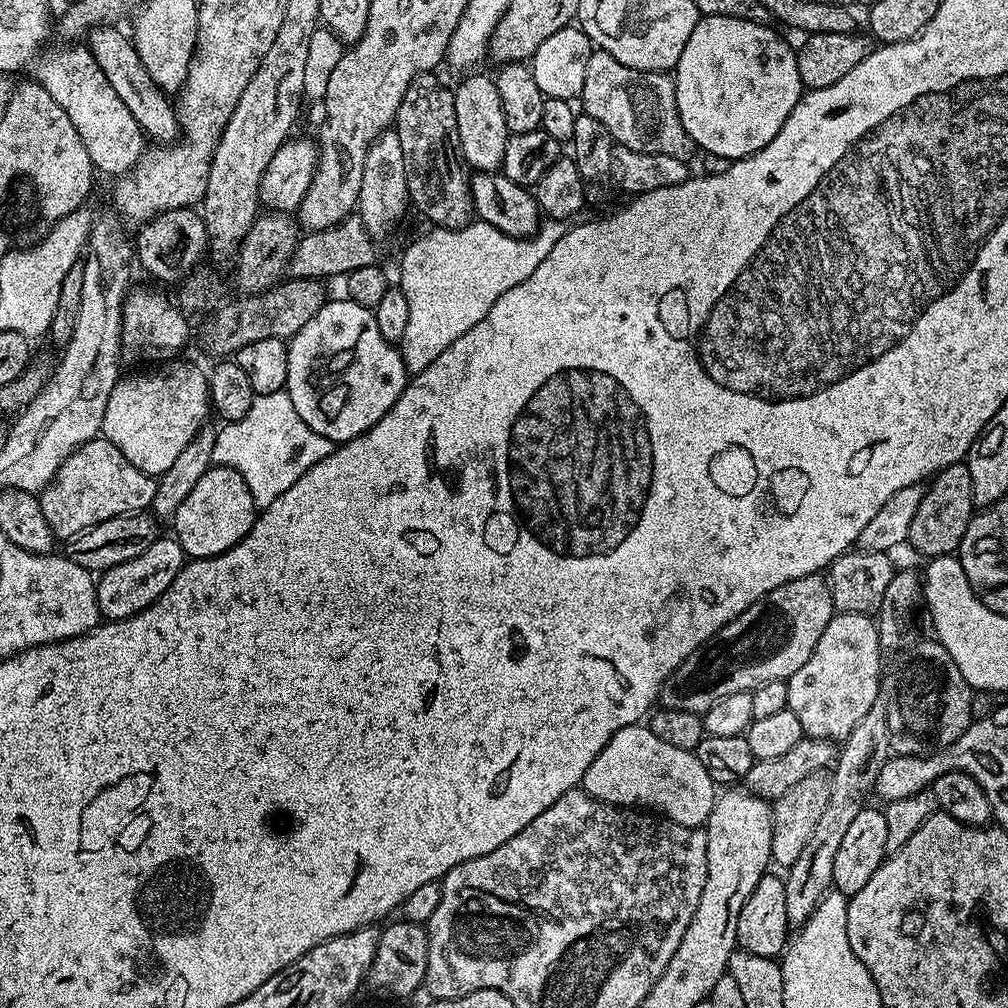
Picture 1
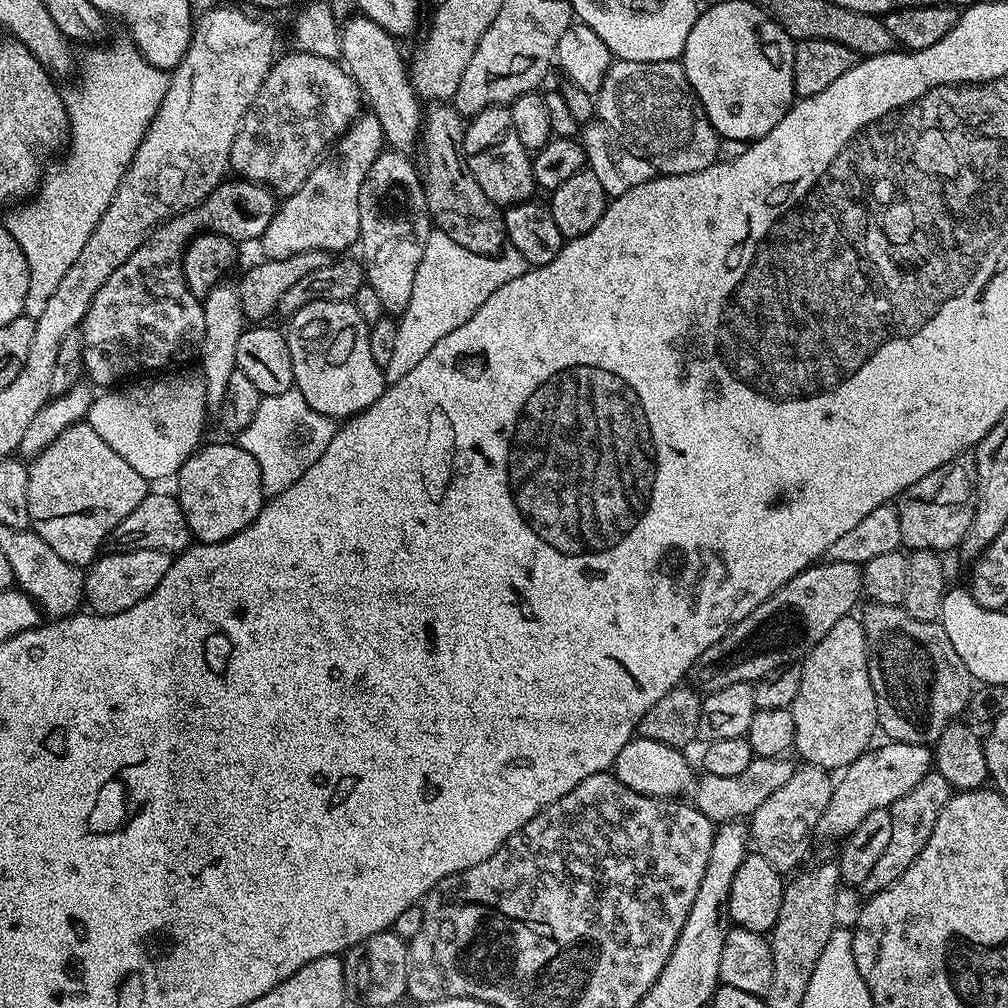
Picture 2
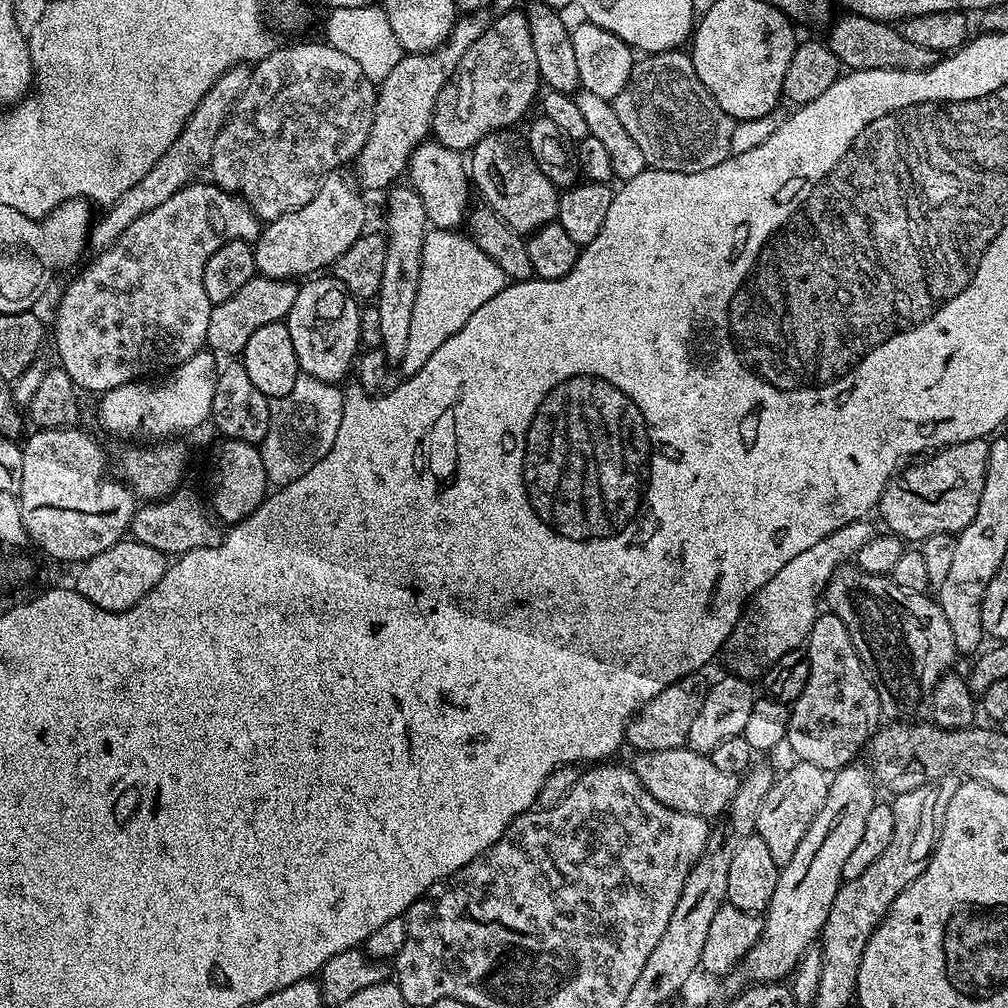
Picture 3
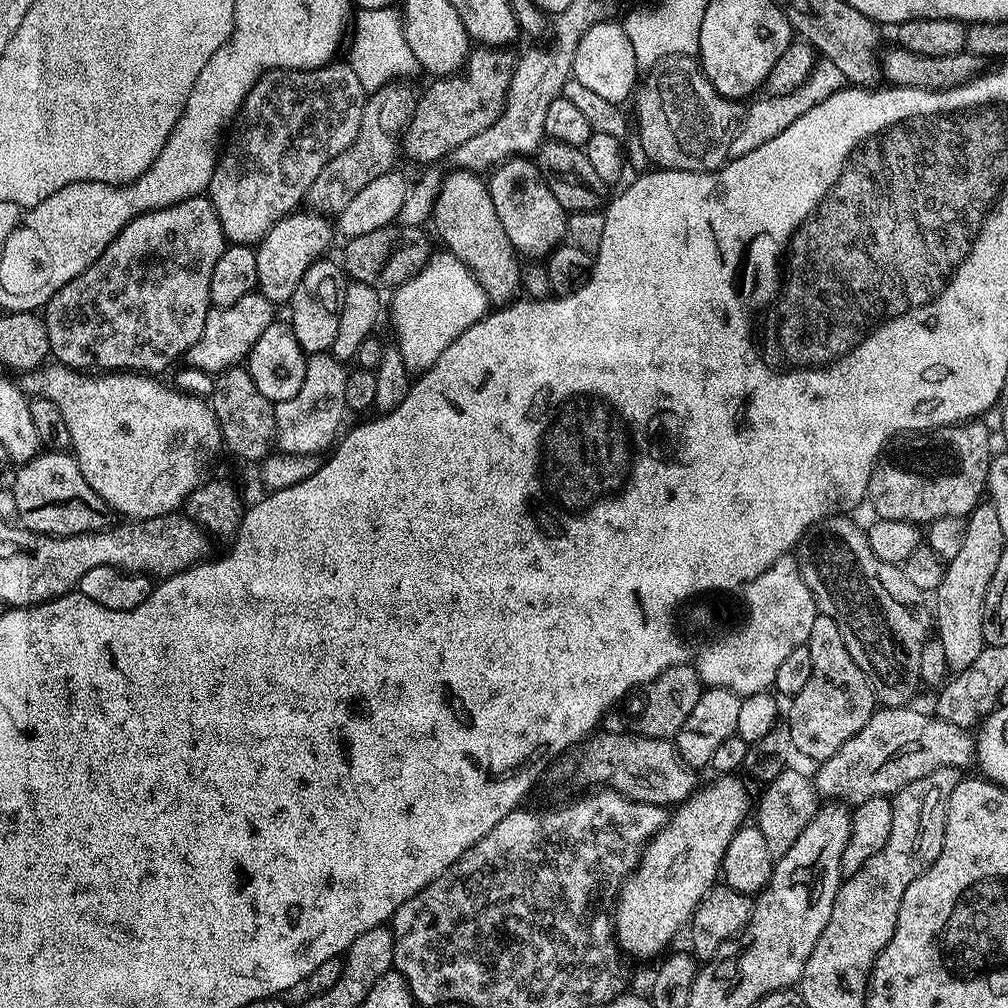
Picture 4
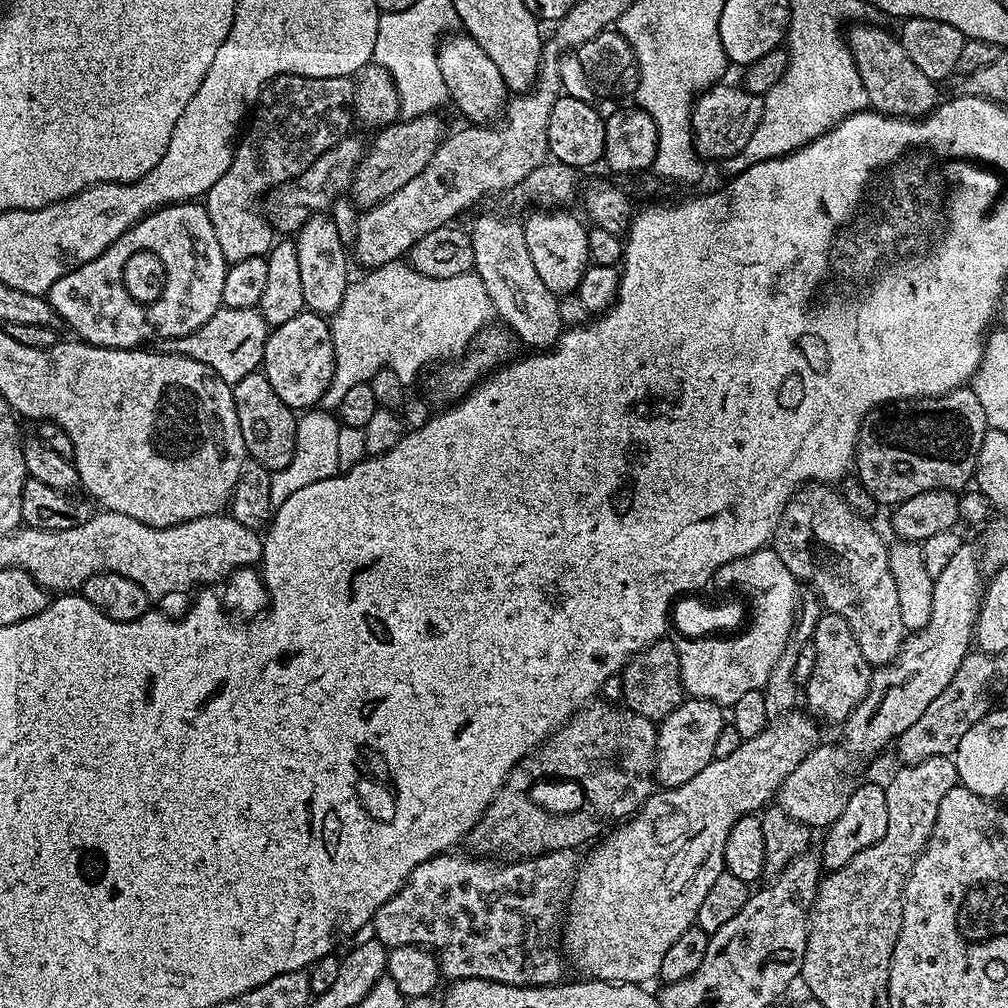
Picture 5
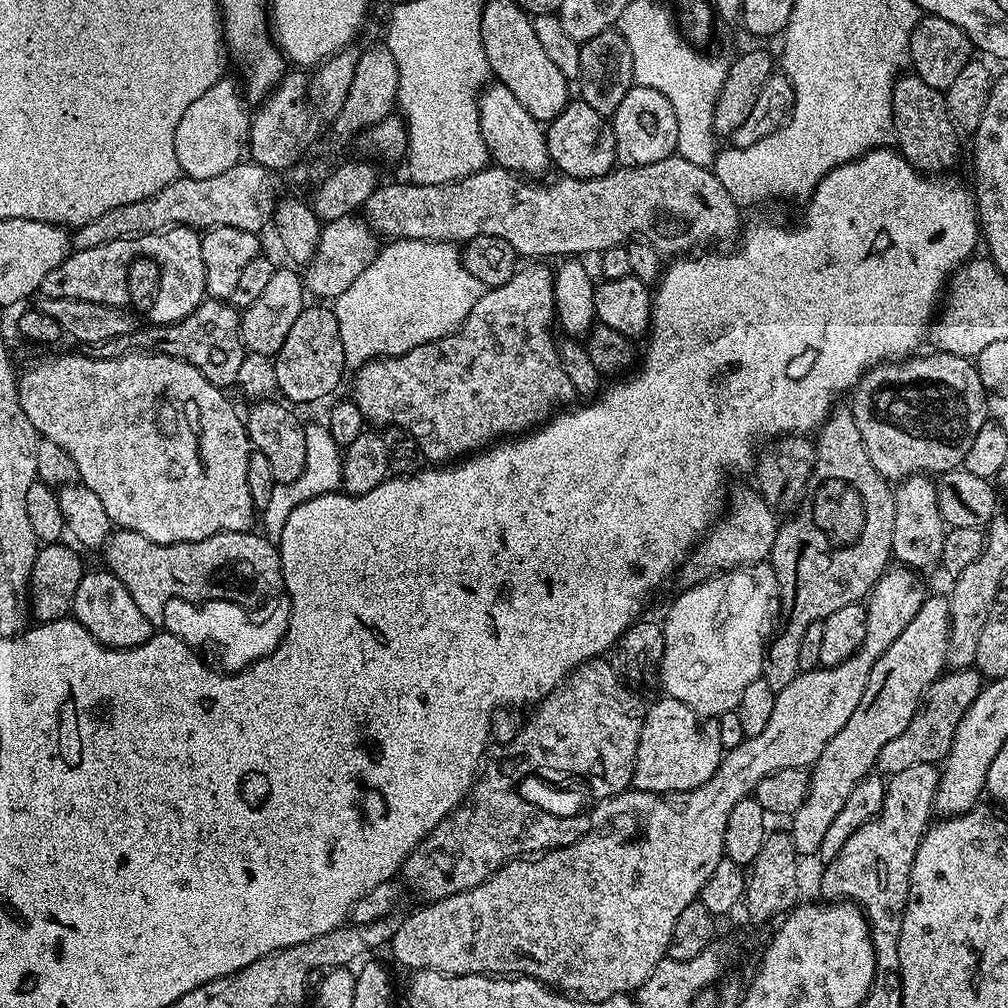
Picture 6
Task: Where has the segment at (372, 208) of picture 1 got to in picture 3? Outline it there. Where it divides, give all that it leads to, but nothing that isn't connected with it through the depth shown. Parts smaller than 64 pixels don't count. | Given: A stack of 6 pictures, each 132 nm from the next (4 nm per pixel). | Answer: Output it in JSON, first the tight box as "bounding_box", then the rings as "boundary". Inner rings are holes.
{"bounding_box":[374,186,429,362],"boundary":[[[392,186],[387,189],[388,209],[384,212],[386,233],[386,262],[382,262],[382,282],[374,297],[378,310],[382,347],[389,362],[403,361],[410,342],[410,318],[414,314],[414,298],[418,298],[418,278],[422,274],[422,246],[429,227],[422,198],[411,186]]]}

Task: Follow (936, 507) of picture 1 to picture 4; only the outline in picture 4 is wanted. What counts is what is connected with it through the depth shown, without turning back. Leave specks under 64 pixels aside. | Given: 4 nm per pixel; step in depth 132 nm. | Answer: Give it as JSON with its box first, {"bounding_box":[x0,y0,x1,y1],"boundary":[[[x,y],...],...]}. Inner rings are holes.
{"bounding_box":[867,422,994,526],"boundary":[[[984,422],[947,424],[945,428],[929,428],[927,432],[901,434],[885,447],[875,470],[870,474],[867,499],[872,500],[875,515],[881,520],[908,520],[917,526],[928,526],[947,515],[967,517],[981,503],[988,487],[988,462],[994,449],[988,441]]]}

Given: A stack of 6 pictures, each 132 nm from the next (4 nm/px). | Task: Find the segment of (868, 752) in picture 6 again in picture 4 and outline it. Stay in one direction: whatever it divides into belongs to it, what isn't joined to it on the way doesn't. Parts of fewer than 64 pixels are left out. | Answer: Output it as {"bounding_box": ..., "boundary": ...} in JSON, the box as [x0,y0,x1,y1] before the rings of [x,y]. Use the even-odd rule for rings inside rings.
{"bounding_box":[934,502,1006,673],"boundary":[[[981,502],[969,512],[967,517],[966,538],[958,554],[947,561],[944,581],[934,593],[934,624],[940,627],[938,638],[946,650],[946,662],[953,673],[966,670],[978,654],[986,647],[982,618],[984,617],[984,599],[990,578],[994,578],[994,569],[998,558],[1006,551],[1006,537],[1002,534],[1002,522],[998,522],[998,510],[991,502]]]}

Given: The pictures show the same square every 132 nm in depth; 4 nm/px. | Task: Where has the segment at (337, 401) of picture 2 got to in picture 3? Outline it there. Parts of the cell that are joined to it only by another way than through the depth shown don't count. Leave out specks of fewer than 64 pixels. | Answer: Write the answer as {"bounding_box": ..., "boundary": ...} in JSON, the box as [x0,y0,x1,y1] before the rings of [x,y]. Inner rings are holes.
{"bounding_box":[286,274,362,385],"boundary":[[[331,274],[313,275],[299,285],[298,298],[294,298],[294,306],[290,306],[286,323],[303,375],[339,385],[340,379],[353,371],[354,361],[362,348],[360,310],[361,305],[356,297],[347,292]]]}

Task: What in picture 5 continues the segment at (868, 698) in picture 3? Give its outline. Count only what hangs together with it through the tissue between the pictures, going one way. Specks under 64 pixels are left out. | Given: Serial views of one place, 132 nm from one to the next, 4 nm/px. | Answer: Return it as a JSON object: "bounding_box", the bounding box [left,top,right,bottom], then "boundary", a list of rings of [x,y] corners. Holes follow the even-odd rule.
{"bounding_box":[803,611,873,726],"boundary":[[[825,611],[816,623],[810,646],[816,651],[814,674],[810,674],[810,682],[803,685],[803,703],[808,703],[807,711],[813,717],[821,721],[829,720],[836,726],[843,725],[848,715],[862,702],[862,698],[866,698],[872,681],[873,665],[868,664],[862,655],[848,620],[830,611]]]}

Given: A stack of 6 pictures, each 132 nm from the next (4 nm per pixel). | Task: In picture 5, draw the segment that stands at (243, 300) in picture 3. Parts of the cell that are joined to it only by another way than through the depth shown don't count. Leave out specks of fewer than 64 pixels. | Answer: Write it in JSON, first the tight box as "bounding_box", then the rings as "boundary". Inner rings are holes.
{"bounding_box":[170,306,270,385],"boundary":[[[221,306],[210,322],[202,322],[198,330],[171,341],[170,348],[180,356],[202,362],[202,366],[210,366],[218,378],[234,385],[263,365],[269,331],[270,325],[264,320],[259,307],[234,310]]]}

